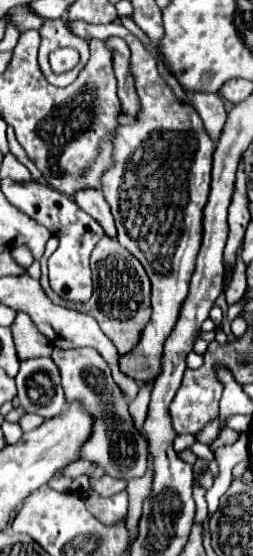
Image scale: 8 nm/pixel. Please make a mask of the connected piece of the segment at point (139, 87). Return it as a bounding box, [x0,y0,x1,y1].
[68,20,214,382]

